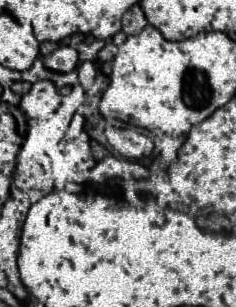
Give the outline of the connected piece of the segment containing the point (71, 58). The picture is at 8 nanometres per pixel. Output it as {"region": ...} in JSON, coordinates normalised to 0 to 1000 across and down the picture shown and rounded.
{"region":[[[250,153],[182,205],[191,205],[199,225],[292,238],[335,212],[335,179],[326,179],[326,166],[309,153]]]}

